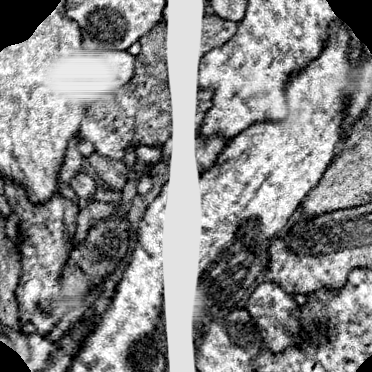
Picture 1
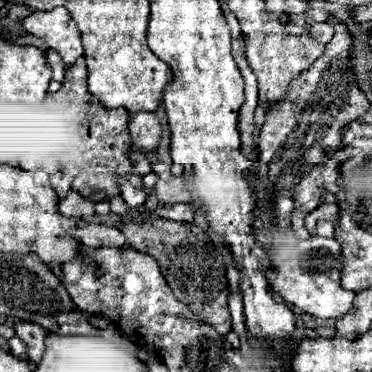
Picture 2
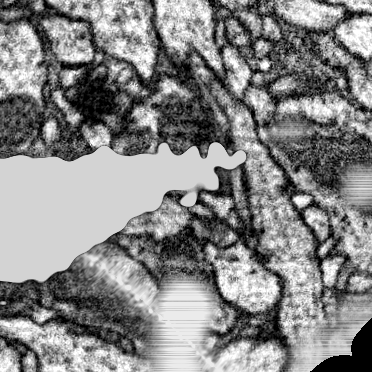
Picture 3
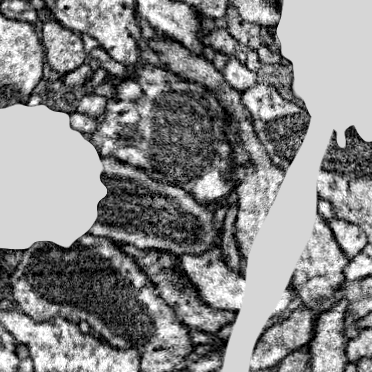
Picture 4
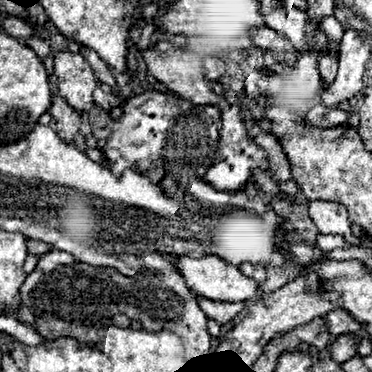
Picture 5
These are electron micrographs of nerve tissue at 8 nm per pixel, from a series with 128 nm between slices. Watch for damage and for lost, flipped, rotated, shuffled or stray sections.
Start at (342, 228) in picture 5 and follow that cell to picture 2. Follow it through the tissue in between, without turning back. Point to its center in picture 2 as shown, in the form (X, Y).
(321, 222)

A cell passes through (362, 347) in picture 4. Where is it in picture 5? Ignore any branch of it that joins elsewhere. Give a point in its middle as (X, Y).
(343, 347)

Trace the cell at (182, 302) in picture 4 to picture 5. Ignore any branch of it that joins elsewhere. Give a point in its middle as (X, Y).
(222, 312)

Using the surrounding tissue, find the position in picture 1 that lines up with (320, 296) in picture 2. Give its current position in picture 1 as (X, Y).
(208, 353)

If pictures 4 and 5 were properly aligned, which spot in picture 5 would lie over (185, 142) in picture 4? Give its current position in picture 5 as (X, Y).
(180, 158)

